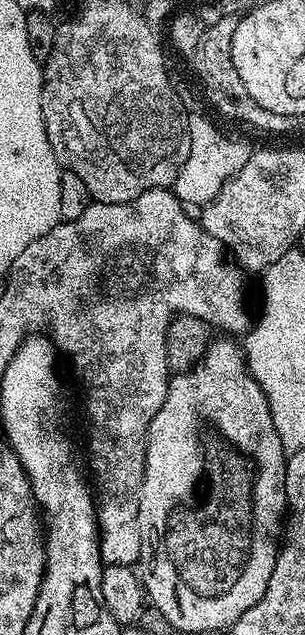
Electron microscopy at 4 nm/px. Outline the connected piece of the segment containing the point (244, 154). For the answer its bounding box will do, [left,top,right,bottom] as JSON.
[173,114,252,205]

